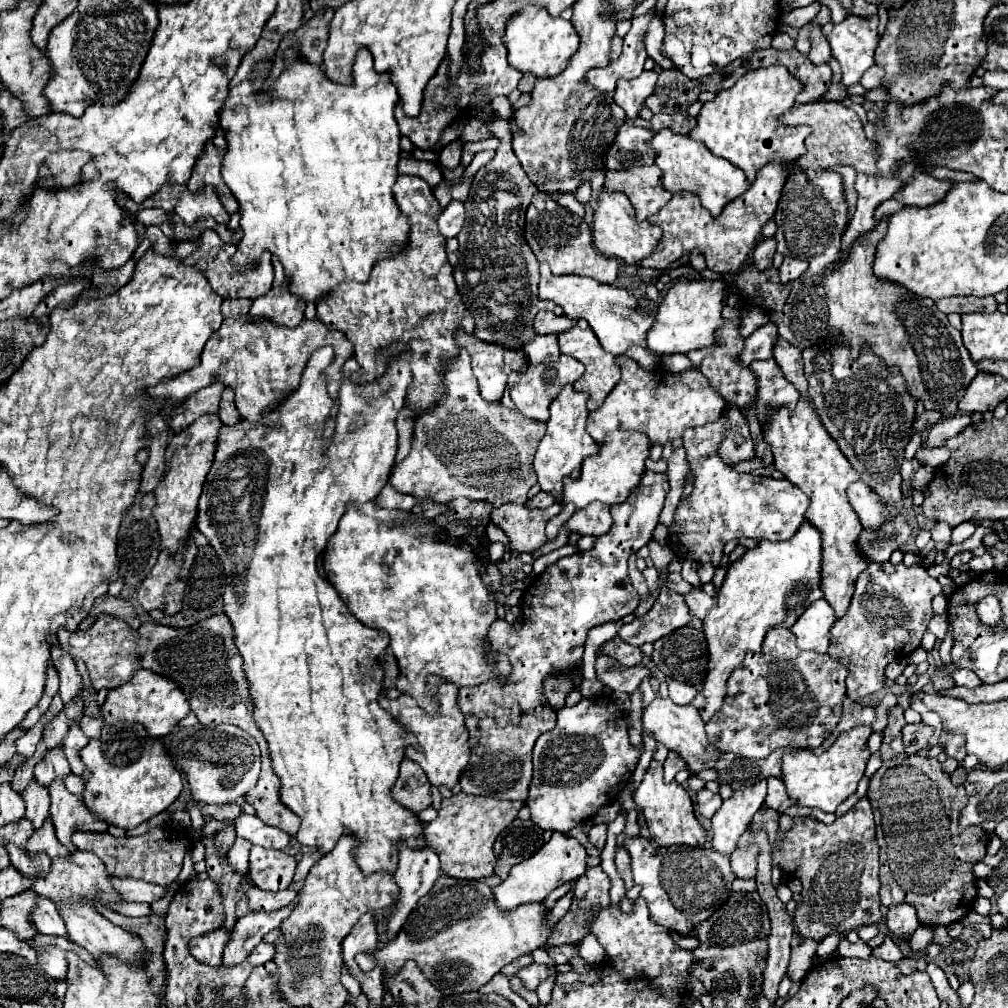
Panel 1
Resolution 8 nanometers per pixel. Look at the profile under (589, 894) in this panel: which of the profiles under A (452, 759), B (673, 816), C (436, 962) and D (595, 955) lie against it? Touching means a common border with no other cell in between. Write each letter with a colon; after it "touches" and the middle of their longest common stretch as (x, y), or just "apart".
A: apart
B: apart
C: touches (550, 934)
D: touches (582, 937)

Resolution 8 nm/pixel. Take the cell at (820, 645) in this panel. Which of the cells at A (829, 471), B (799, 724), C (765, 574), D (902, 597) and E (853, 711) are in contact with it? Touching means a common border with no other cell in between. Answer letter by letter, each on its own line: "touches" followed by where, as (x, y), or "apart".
A: touches (831, 607)
B: touches (803, 648)
C: touches (804, 611)
D: touches (830, 635)
E: apart

